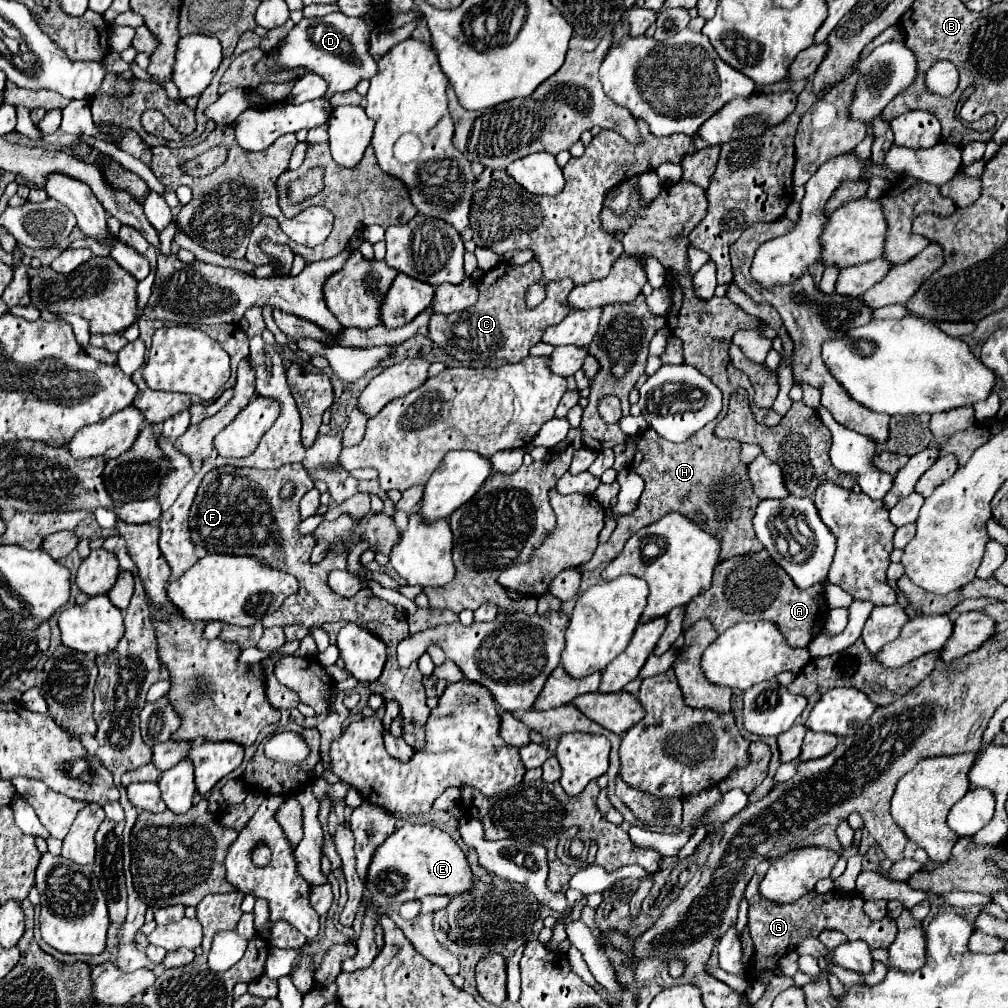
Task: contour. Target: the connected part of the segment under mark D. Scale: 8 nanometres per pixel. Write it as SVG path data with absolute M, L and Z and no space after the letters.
M330 13L316 19L302 19L288 35L282 47L278 47L278 59L266 57L256 65L256 71L280 71L282 67L306 67L324 77L330 83L328 95L354 89L360 79L370 79L376 73L376 61L368 53L370 31L360 17L346 17L344 13Z

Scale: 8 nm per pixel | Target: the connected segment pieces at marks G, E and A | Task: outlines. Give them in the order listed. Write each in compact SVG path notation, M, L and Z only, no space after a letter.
M762 861L756 867L756 873L746 887L746 901L750 905L748 929L750 929L750 937L754 941L754 949L756 949L754 957L750 961L750 967L754 967L754 971L758 973L756 979L768 983L768 999L770 999L770 993L780 993L792 985L792 979L778 971L778 959L782 955L790 953L792 949L796 949L796 943L808 935L818 937L822 929L838 929L848 939L866 941L870 945L870 949L878 949L878 947L888 949L892 945L892 941L898 933L894 919L884 917L880 921L870 921L862 911L864 899L858 893L824 893L824 895L820 895L816 891L810 891L808 895L804 895L796 901L790 901L790 903L770 903L770 901L762 899L758 893L758 885L760 885L764 873L768 871L768 867L770 867L770 861Z
M406 823L376 849L368 869L366 889L374 907L416 901L426 895L448 895L454 899L474 889L474 875L464 851L446 831L432 825Z
M768 551L744 555L744 557L732 557L716 565L712 587L686 607L684 617L684 629L692 627L692 623L700 619L708 619L718 633L726 631L728 627L740 623L740 621L754 621L754 619L766 619L774 621L788 643L792 647L806 647L824 627L824 619L828 612L824 601L825 583L816 584L808 589L794 587L792 579L788 579L788 573L768 555Z

